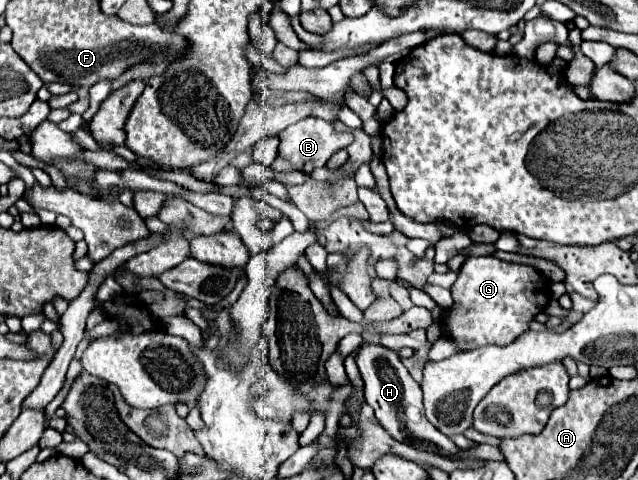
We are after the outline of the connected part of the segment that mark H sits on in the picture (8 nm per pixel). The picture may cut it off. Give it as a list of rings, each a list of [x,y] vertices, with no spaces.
[[[362,342],[362,346],[356,352],[356,366],[364,378],[366,386],[366,402],[374,408],[374,416],[380,420],[384,430],[398,442],[404,442],[408,446],[414,446],[418,450],[434,452],[434,454],[454,454],[458,446],[438,432],[426,418],[424,418],[424,408],[422,408],[422,390],[420,384],[410,376],[406,366],[400,362],[398,352],[372,344],[372,342]]]

